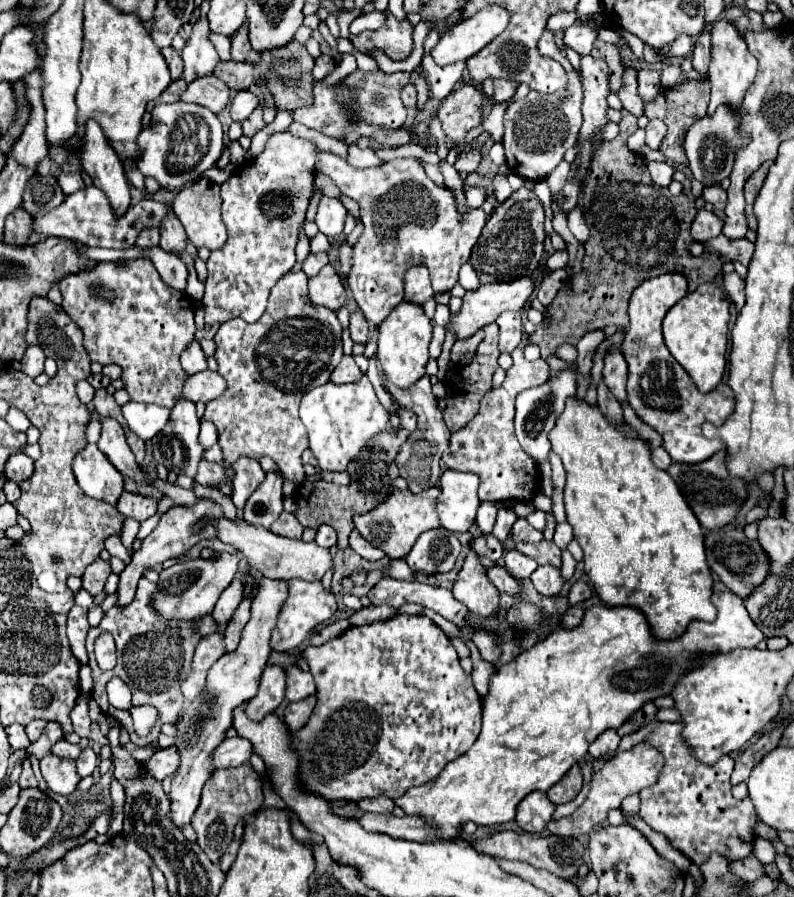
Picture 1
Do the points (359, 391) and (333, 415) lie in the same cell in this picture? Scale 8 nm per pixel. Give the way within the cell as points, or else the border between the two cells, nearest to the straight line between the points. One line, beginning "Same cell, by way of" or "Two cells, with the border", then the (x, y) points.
Same cell, by way of (366, 405), (337, 415)

